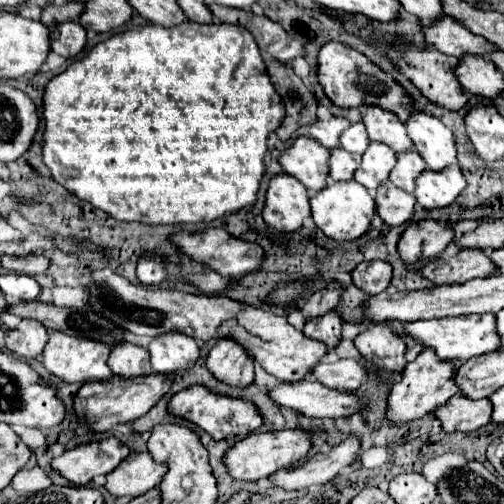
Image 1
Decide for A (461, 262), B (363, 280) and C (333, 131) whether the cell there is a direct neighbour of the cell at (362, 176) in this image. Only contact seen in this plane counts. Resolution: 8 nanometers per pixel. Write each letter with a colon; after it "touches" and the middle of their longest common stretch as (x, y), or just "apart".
A: apart
B: apart
C: apart

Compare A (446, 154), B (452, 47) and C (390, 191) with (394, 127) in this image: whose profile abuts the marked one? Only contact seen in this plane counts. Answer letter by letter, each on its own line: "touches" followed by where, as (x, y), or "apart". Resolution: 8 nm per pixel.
A: touches (409, 136)
B: apart
C: apart

